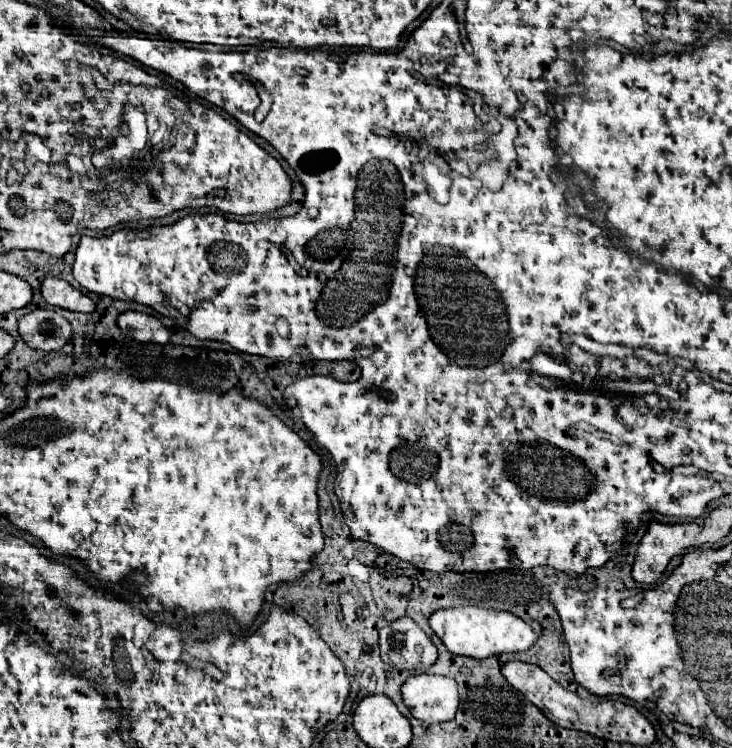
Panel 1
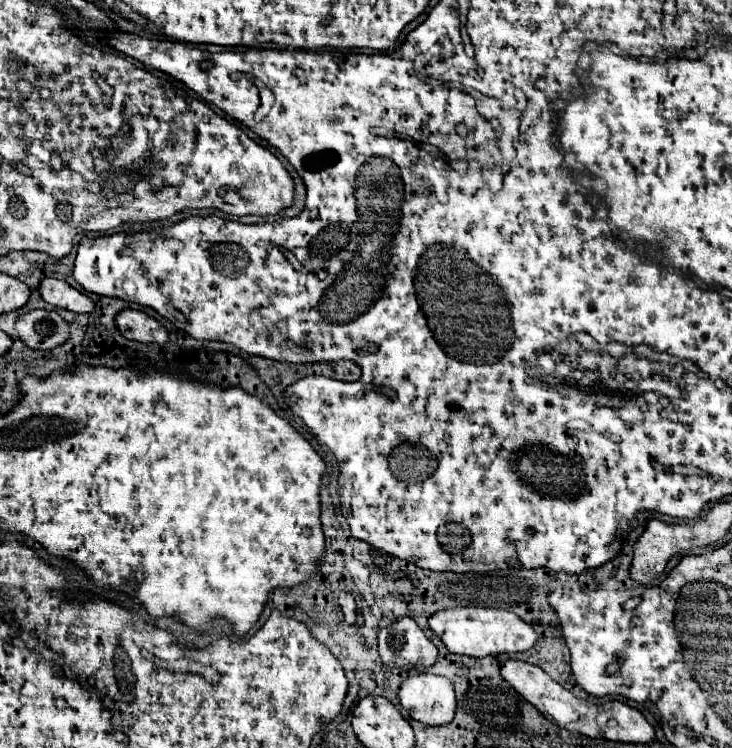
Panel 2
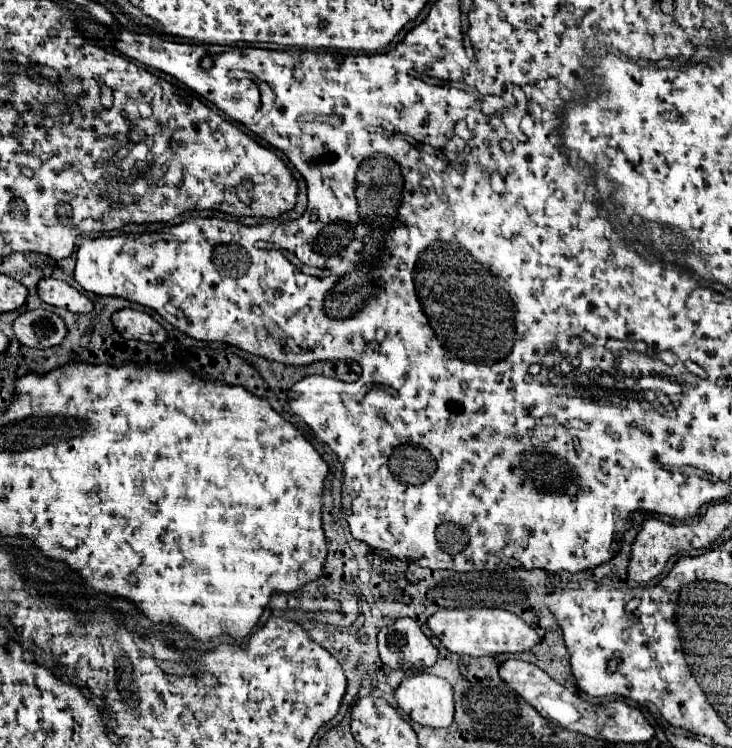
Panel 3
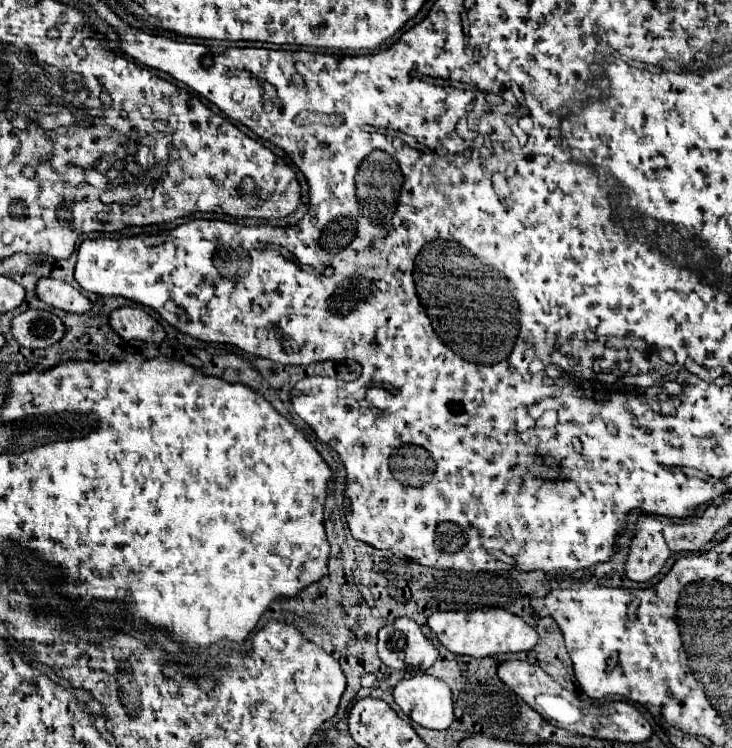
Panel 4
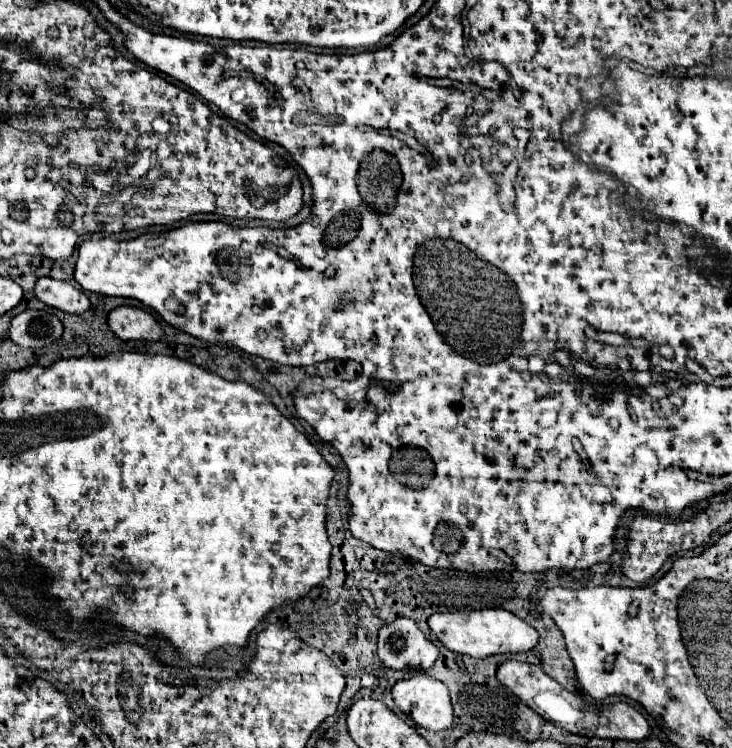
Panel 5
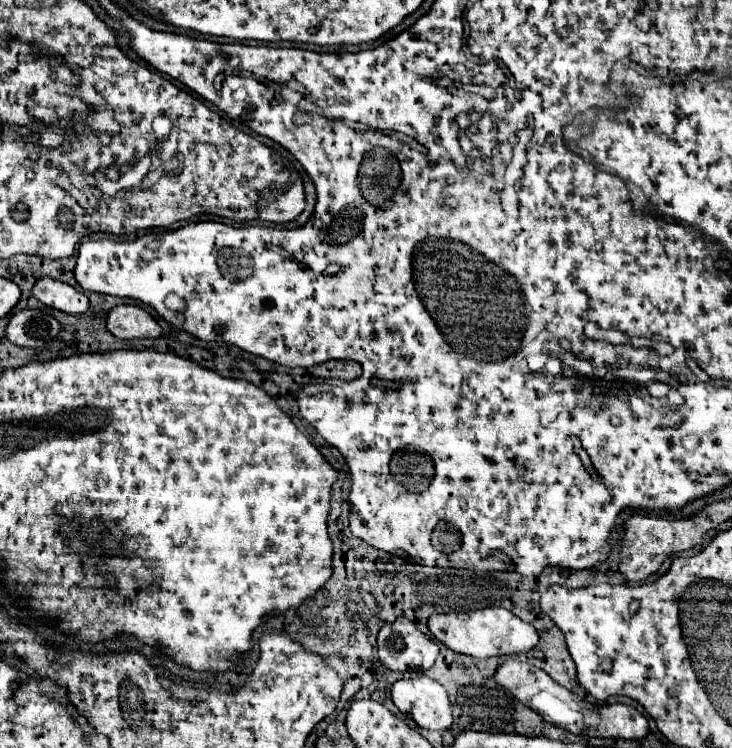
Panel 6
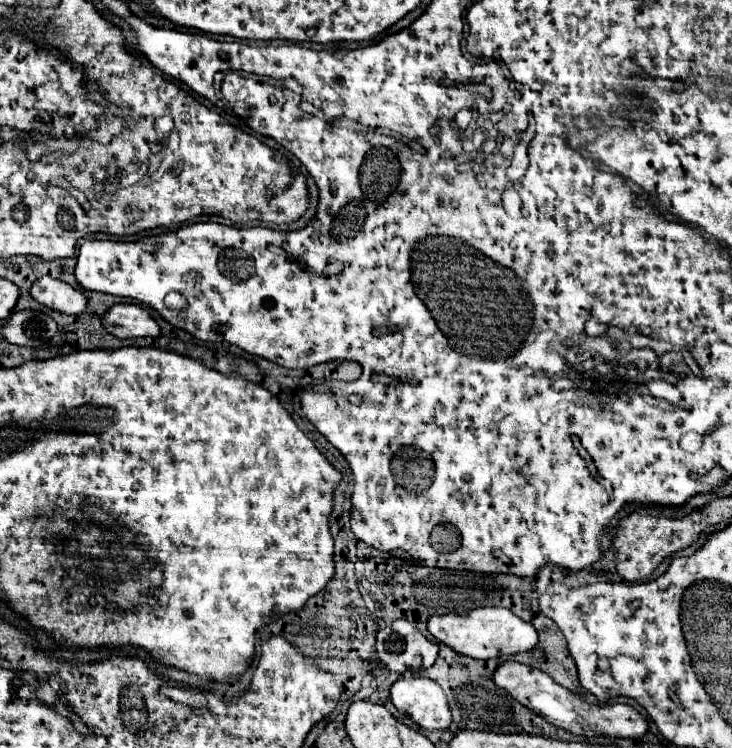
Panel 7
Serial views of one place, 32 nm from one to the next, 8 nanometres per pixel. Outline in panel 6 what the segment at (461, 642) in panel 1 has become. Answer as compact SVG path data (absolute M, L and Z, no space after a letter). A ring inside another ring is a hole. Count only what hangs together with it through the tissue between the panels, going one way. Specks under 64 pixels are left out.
M480 608L466 614L434 614L428 620L428 630L432 636L446 644L458 654L468 654L472 658L490 658L498 654L518 654L528 652L538 644L538 632L532 624L520 620L506 608Z

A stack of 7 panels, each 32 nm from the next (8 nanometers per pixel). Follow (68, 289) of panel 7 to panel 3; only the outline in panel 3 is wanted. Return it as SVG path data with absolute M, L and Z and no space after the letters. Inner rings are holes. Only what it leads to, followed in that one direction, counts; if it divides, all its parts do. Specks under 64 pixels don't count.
M44 278L38 284L38 296L56 308L64 308L70 312L90 312L92 310L92 300L86 298L82 292L78 292L74 286L70 286L64 280L54 280L54 278Z

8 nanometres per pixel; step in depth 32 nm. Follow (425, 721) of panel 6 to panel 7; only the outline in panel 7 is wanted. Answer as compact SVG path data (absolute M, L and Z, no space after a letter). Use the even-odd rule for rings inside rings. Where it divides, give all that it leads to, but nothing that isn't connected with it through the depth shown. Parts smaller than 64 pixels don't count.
M402 678L394 682L390 700L424 730L444 730L452 722L442 688L428 678Z

